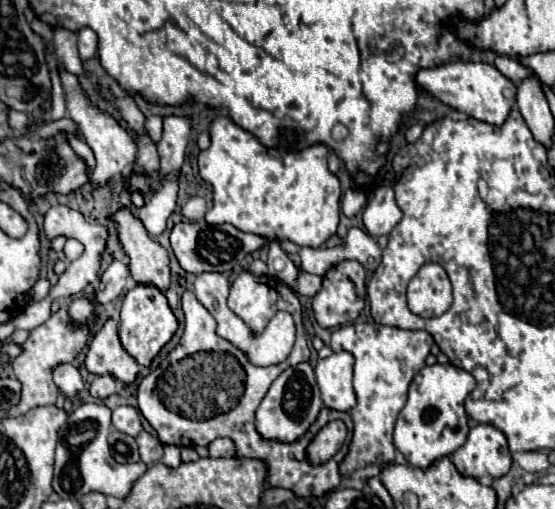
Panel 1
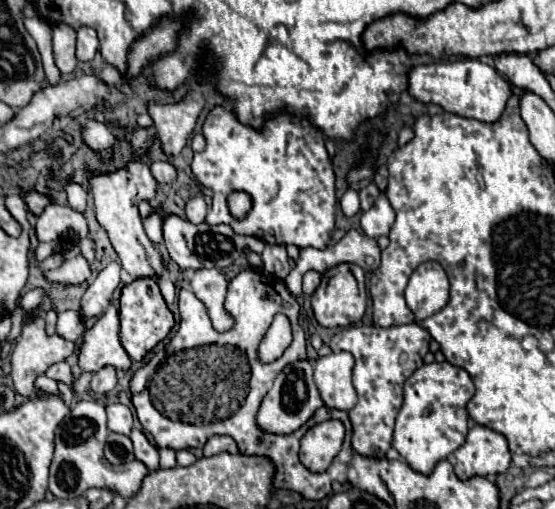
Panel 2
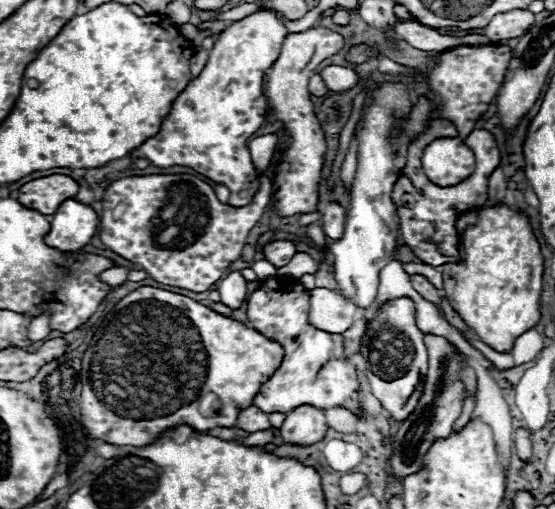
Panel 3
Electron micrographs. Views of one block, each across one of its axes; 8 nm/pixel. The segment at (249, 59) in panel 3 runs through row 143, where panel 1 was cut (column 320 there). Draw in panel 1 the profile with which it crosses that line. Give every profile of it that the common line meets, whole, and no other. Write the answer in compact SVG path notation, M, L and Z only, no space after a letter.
M228 116L214 118L210 138L210 148L198 154L200 176L212 184L214 192L214 206L206 214L208 224L230 222L242 232L292 240L308 248L318 248L336 234L342 190L328 170L324 144L294 152L290 150L292 136L288 136L284 148L266 148Z

